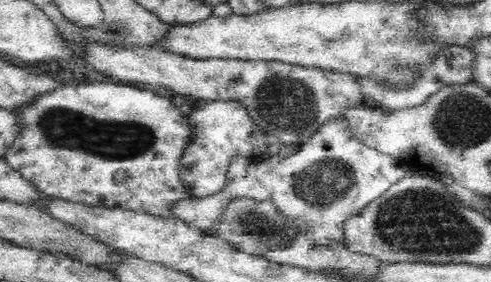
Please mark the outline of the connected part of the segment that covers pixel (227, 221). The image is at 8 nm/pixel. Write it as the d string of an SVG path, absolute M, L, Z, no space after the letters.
M231 198L227 202L223 212L214 220L214 237L226 240L235 250L245 252L251 256L265 256L267 252L275 252L286 248L295 236L299 236L301 231L295 228L294 220L283 215L284 212L273 200L261 200L258 202L253 198Z

